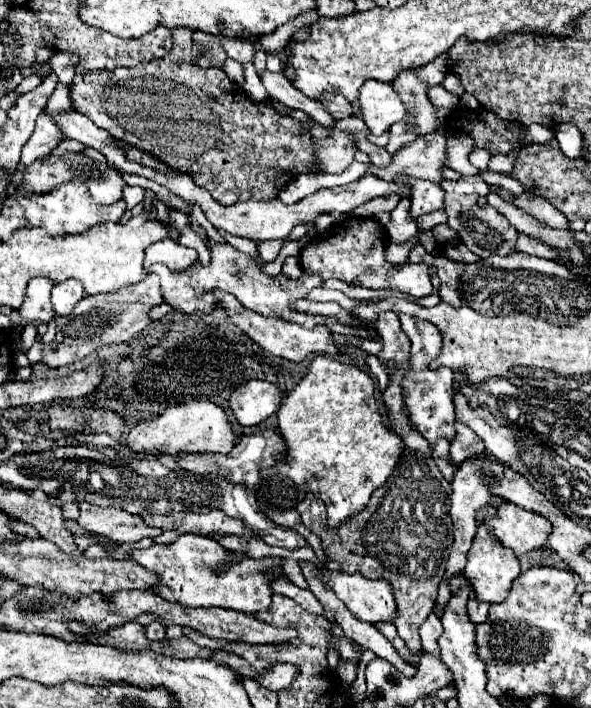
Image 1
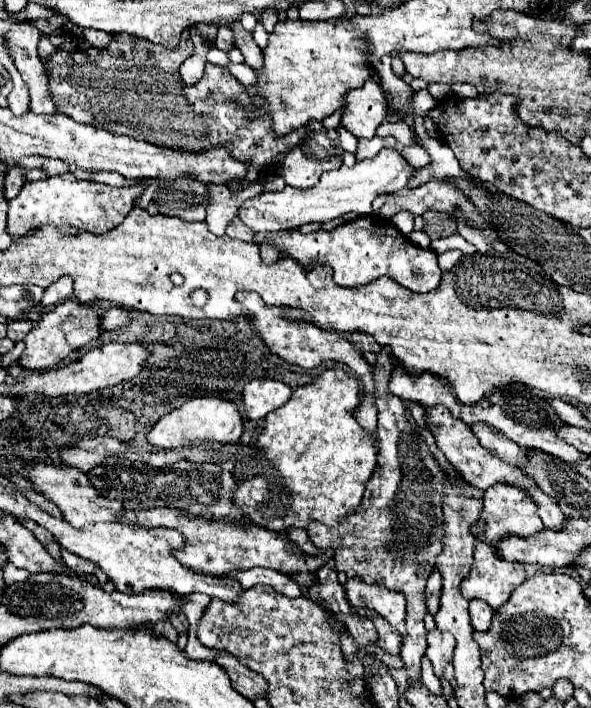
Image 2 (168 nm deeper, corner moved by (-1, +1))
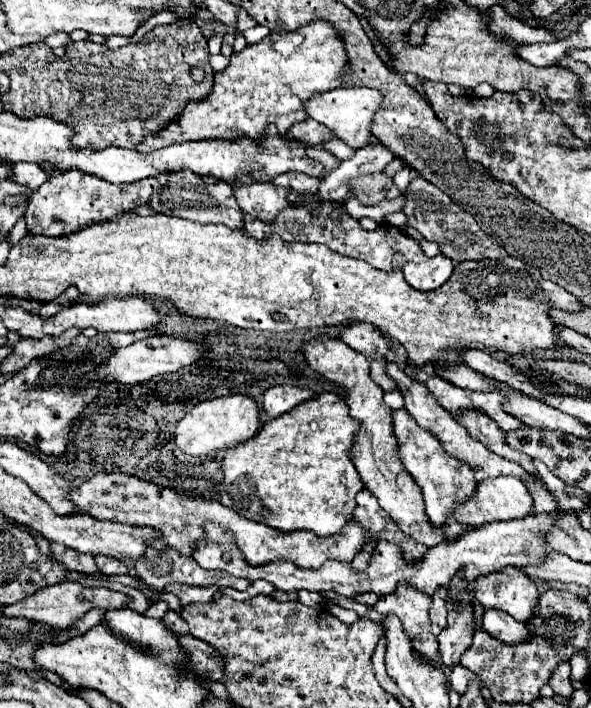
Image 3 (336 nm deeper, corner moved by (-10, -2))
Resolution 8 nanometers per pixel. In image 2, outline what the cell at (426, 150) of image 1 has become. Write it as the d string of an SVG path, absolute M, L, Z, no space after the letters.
M383 149L371 159L357 161L353 167L341 165L339 169L327 171L321 175L319 183L309 189L285 187L283 191L267 191L247 199L237 217L253 231L283 231L283 229L299 229L307 223L325 223L345 213L357 213L365 217L371 213L371 203L381 193L395 193L407 185L415 169L399 155L397 149Z

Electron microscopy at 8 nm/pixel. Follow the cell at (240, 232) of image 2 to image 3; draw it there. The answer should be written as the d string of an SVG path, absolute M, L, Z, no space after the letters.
M178 172L172 174L168 178L168 182L152 196L150 206L156 212L168 214L168 216L178 216L178 218L188 218L194 222L222 222L228 224L230 228L242 230L244 232L244 214L238 206L230 206L226 210L222 210L222 204L236 204L236 198L232 194L232 186L228 186L226 182L214 182L214 184L206 184L200 176L192 174L192 172Z

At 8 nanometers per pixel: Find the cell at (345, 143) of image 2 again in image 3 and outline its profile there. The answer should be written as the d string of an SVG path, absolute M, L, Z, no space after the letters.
M304 120L292 126L292 134L300 138L304 144L322 144L323 141L336 138L330 130L324 130L324 126L316 124L314 120Z

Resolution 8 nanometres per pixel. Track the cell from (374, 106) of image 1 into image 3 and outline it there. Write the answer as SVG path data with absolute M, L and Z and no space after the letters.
M334 88L326 94L318 94L306 102L306 112L312 120L328 126L340 140L344 140L352 148L362 148L368 146L374 136L372 136L372 118L382 106L382 94L380 90L372 88Z

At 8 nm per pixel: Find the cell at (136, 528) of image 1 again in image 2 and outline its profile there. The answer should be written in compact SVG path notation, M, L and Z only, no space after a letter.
M27 463L25 465L25 477L31 483L33 491L43 495L47 501L55 503L57 509L61 511L63 519L69 521L73 527L83 527L87 523L111 523L111 521L115 521L115 515L119 515L121 503L99 497L97 491L93 489L89 477L75 467Z

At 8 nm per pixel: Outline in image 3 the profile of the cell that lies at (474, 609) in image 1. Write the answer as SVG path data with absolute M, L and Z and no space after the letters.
M484 610L482 628L490 636L498 638L500 642L508 642L508 644L518 644L530 638L528 628L522 622L516 622L510 614L504 614L502 610Z

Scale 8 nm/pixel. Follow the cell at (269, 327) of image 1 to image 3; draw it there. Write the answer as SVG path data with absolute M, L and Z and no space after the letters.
M326 334L314 336L312 340L304 342L300 352L314 372L344 386L350 416L356 416L358 420L362 420L360 432L356 434L354 446L352 446L352 462L356 470L360 472L364 486L372 490L372 494L378 498L380 506L390 514L390 518L406 534L410 534L414 540L430 548L440 544L442 540L454 540L462 532L466 532L468 526L458 524L452 516L446 520L446 526L442 530L432 528L432 524L428 522L428 516L424 514L422 492L418 484L414 482L414 478L408 474L408 470L404 470L404 464L400 462L400 458L396 458L396 438L392 438L392 410L382 400L384 390L372 382L370 360L364 354L352 350L342 340L326 336Z

